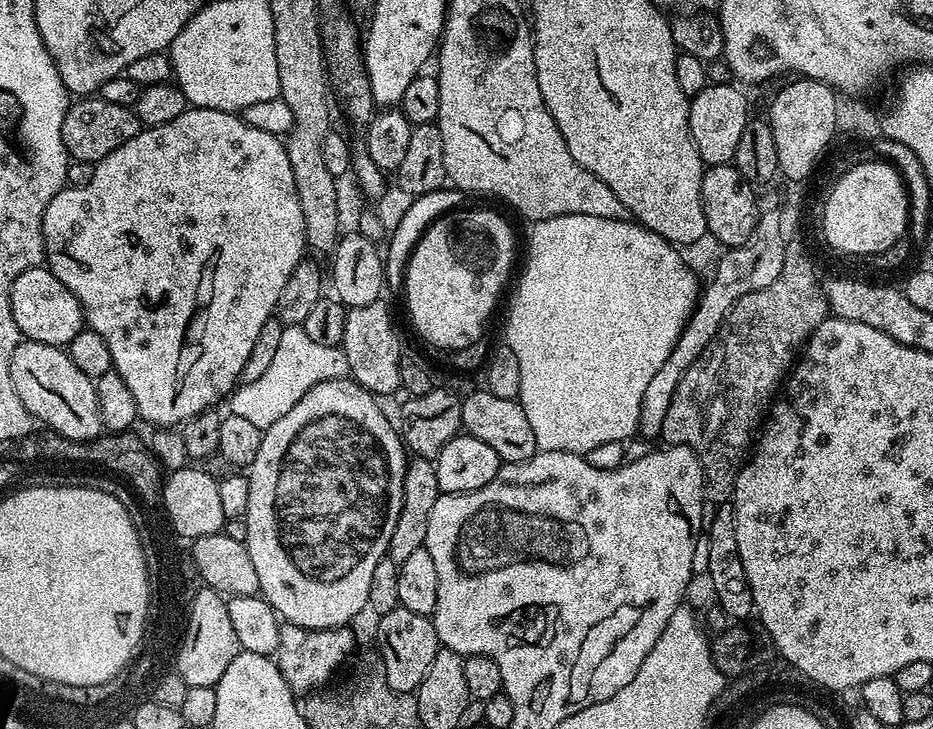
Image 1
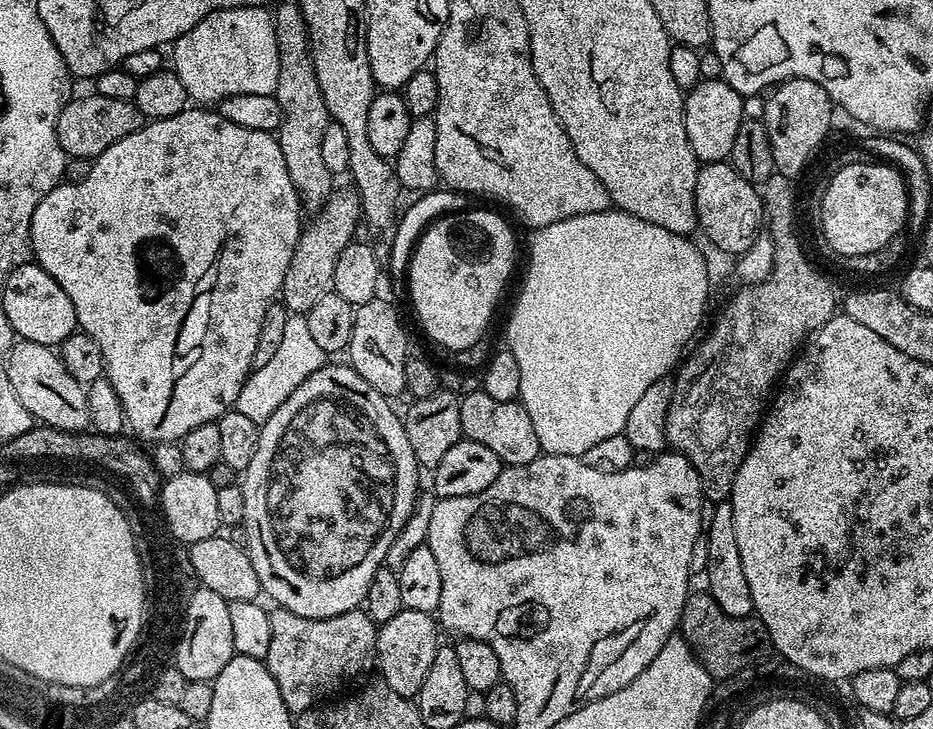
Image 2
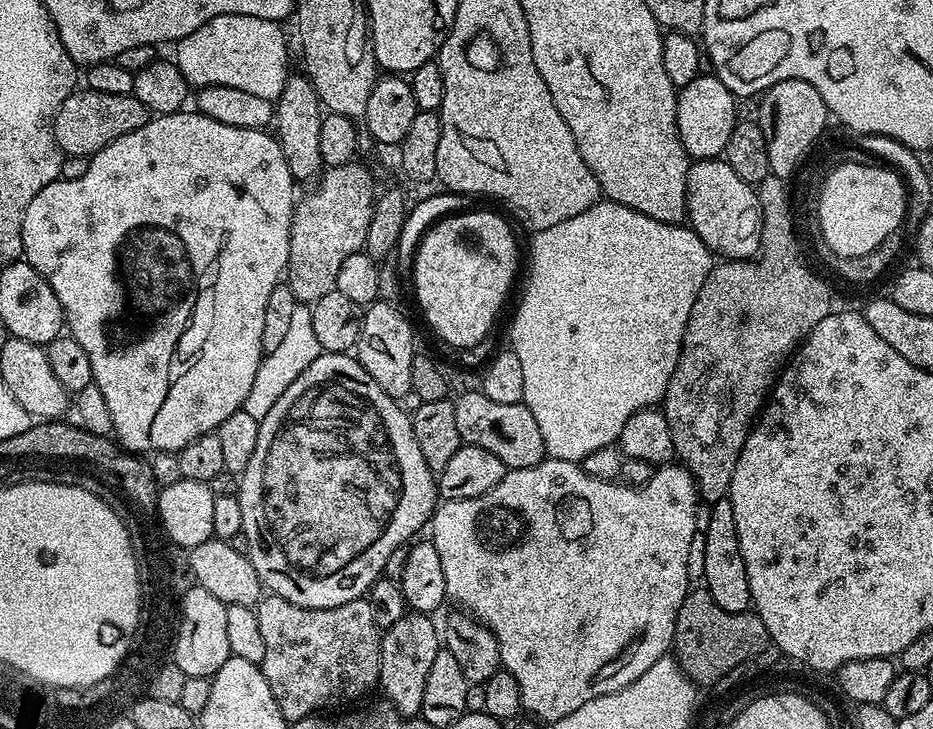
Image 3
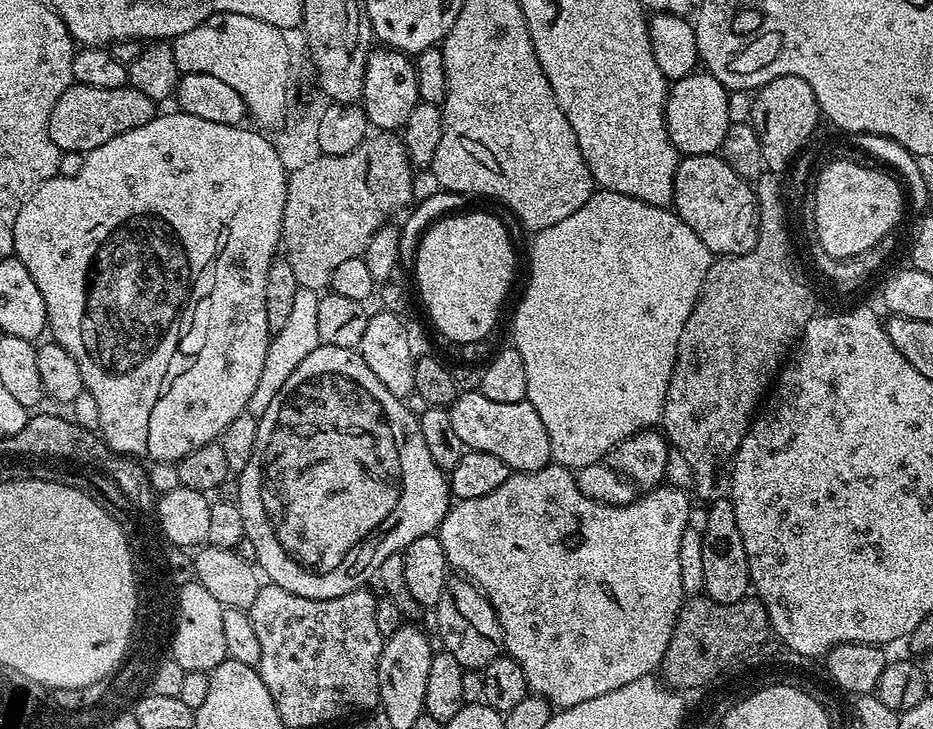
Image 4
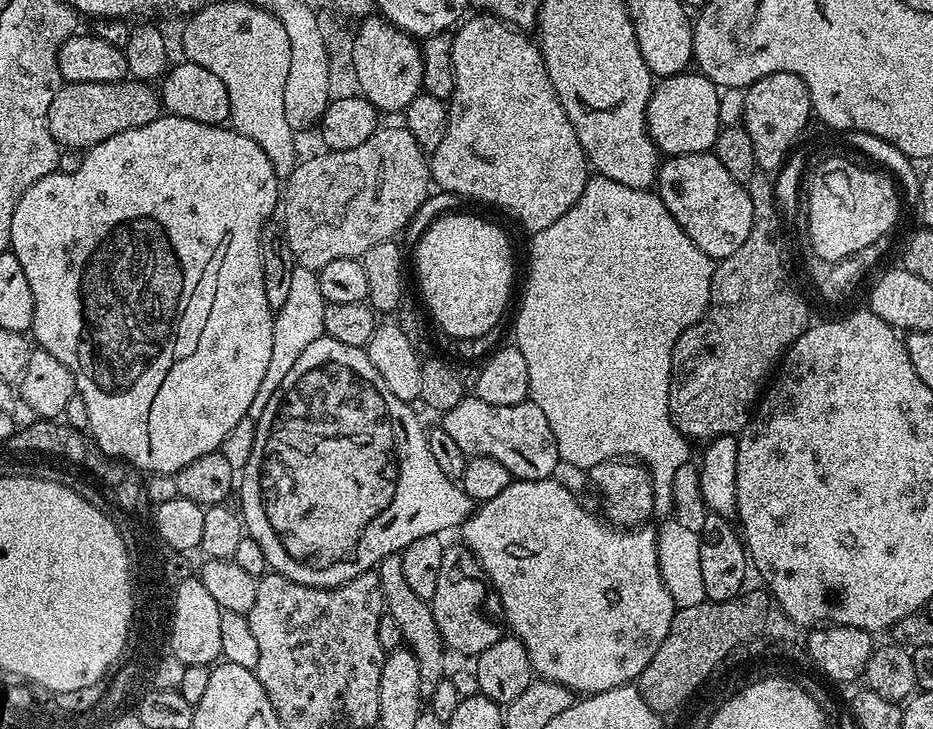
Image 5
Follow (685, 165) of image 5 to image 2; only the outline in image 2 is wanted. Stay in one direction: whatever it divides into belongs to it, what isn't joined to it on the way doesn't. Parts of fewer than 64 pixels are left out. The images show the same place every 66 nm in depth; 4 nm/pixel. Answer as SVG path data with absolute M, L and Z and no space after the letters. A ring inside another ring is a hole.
M717 162L704 164L694 186L696 222L699 231L720 252L729 252L732 258L741 252L748 252L750 246L761 235L762 221L765 219L764 202L757 185L752 184L731 163Z

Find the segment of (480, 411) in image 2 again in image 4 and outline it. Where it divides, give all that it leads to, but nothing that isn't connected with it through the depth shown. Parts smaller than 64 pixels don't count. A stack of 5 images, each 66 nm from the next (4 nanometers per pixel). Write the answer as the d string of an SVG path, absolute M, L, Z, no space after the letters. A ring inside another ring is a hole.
M460 392L448 408L450 423L465 449L494 454L512 472L537 472L553 463L550 434L538 418L538 410L526 398L518 402L493 402L481 392Z

